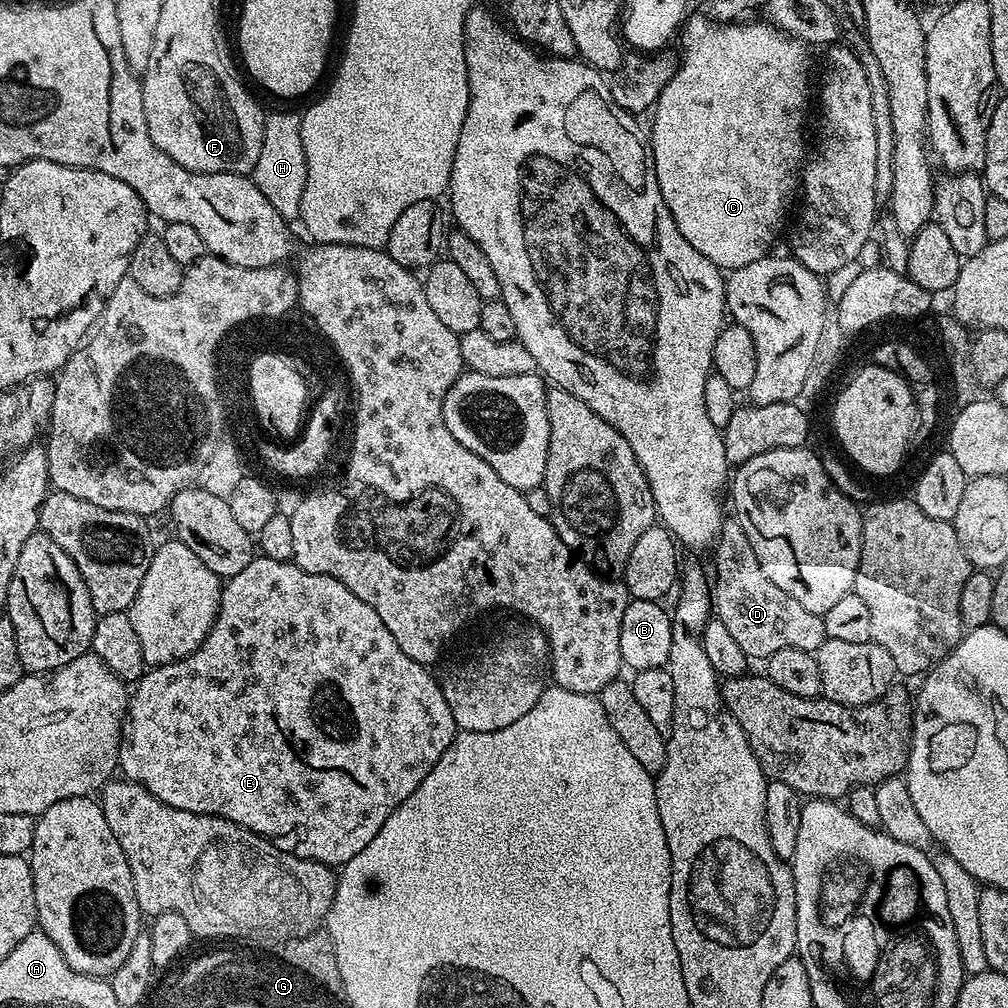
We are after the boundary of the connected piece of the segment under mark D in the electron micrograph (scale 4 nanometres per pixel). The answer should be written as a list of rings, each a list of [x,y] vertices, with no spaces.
[[[725,519],[724,525],[720,528],[720,535],[716,538],[715,552],[716,576],[714,572],[714,583],[710,588],[714,616],[715,619],[722,622],[722,626],[726,626],[726,630],[730,630],[734,642],[738,642],[738,646],[742,646],[744,653],[750,658],[756,658],[756,656],[766,658],[778,650],[793,648],[815,654],[818,646],[822,646],[822,642],[826,639],[824,617],[806,610],[806,606],[801,606],[795,598],[790,598],[790,594],[786,594],[786,590],[774,586],[774,582],[770,582],[770,578],[766,578],[766,574],[762,571],[762,566],[754,554],[754,546],[750,546],[750,538],[746,538],[746,530],[742,530],[742,526],[737,524],[735,519]]]

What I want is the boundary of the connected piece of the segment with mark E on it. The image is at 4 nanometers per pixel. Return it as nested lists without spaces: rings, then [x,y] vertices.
[[[257,555],[246,566],[246,570],[238,570],[238,574],[227,577],[226,583],[220,590],[220,609],[216,615],[216,621],[206,634],[202,646],[198,646],[198,650],[194,650],[194,654],[190,654],[178,662],[170,662],[157,668],[149,667],[144,675],[135,681],[128,698],[128,710],[124,714],[124,721],[120,727],[120,762],[118,768],[123,779],[133,780],[134,783],[150,790],[150,794],[154,794],[154,798],[174,806],[178,810],[190,810],[194,814],[210,814],[218,818],[226,818],[254,834],[265,836],[267,840],[277,844],[283,852],[294,854],[300,860],[317,860],[319,864],[342,866],[346,862],[350,862],[350,858],[354,858],[354,854],[362,854],[362,850],[366,850],[366,846],[370,846],[374,834],[378,834],[378,830],[382,830],[382,822],[386,822],[386,818],[390,818],[390,814],[394,814],[397,806],[406,802],[406,798],[410,798],[410,794],[414,794],[414,790],[418,790],[422,778],[426,778],[426,774],[430,774],[430,770],[436,765],[438,758],[450,746],[452,739],[458,735],[454,714],[450,714],[450,706],[444,697],[441,681],[439,679],[436,681],[428,672],[431,671],[425,665],[414,662],[414,658],[408,657],[407,654],[402,654],[402,646],[398,646],[398,642],[394,642],[394,634],[390,634],[390,630],[386,630],[386,626],[382,626],[382,618],[378,618],[378,614],[374,614],[374,606],[366,606],[366,602],[362,602],[362,598],[358,598],[358,594],[351,592],[345,584],[340,583],[332,576],[310,574],[299,568],[294,562]]]

